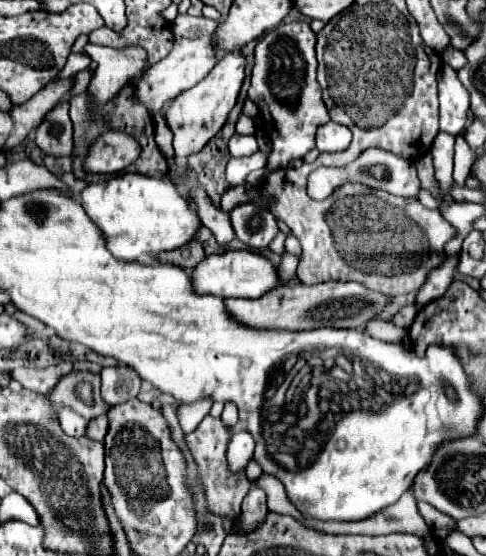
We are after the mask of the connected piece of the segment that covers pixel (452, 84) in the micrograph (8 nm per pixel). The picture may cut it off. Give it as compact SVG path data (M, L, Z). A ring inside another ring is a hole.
M442 65L438 73L440 131L458 135L464 129L464 115L470 111L470 95L450 65Z

